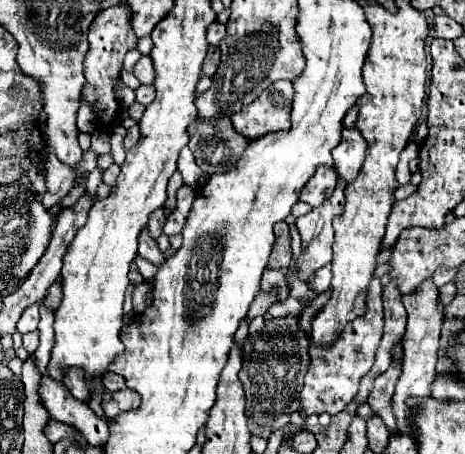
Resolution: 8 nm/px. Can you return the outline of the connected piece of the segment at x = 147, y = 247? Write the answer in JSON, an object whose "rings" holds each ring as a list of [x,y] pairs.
{"rings":[[[141,230],[141,238],[139,238],[139,256],[147,258],[149,262],[153,262],[155,266],[159,266],[163,262],[163,252],[157,248],[157,242],[149,236],[149,230]]]}

